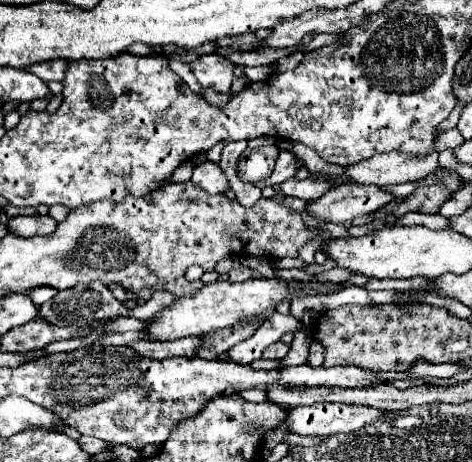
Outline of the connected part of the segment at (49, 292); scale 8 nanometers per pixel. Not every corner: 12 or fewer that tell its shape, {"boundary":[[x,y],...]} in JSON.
{"boundary":[[49,286],[29,290],[37,306],[51,300],[57,290]]}

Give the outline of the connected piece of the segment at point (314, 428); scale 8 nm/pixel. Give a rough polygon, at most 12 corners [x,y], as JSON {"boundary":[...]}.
{"boundary":[[323,402],[287,410],[279,426],[303,436],[355,432],[383,418],[369,406]]}

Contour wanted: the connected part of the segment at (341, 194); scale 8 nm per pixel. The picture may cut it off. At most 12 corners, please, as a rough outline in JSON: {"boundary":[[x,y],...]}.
{"boundary":[[339,184],[305,206],[323,222],[349,224],[391,202],[379,186]]}

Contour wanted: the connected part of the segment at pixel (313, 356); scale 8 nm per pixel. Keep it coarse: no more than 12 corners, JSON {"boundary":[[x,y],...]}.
{"boundary":[[311,344],[307,364],[317,368],[323,364],[323,346]]}

